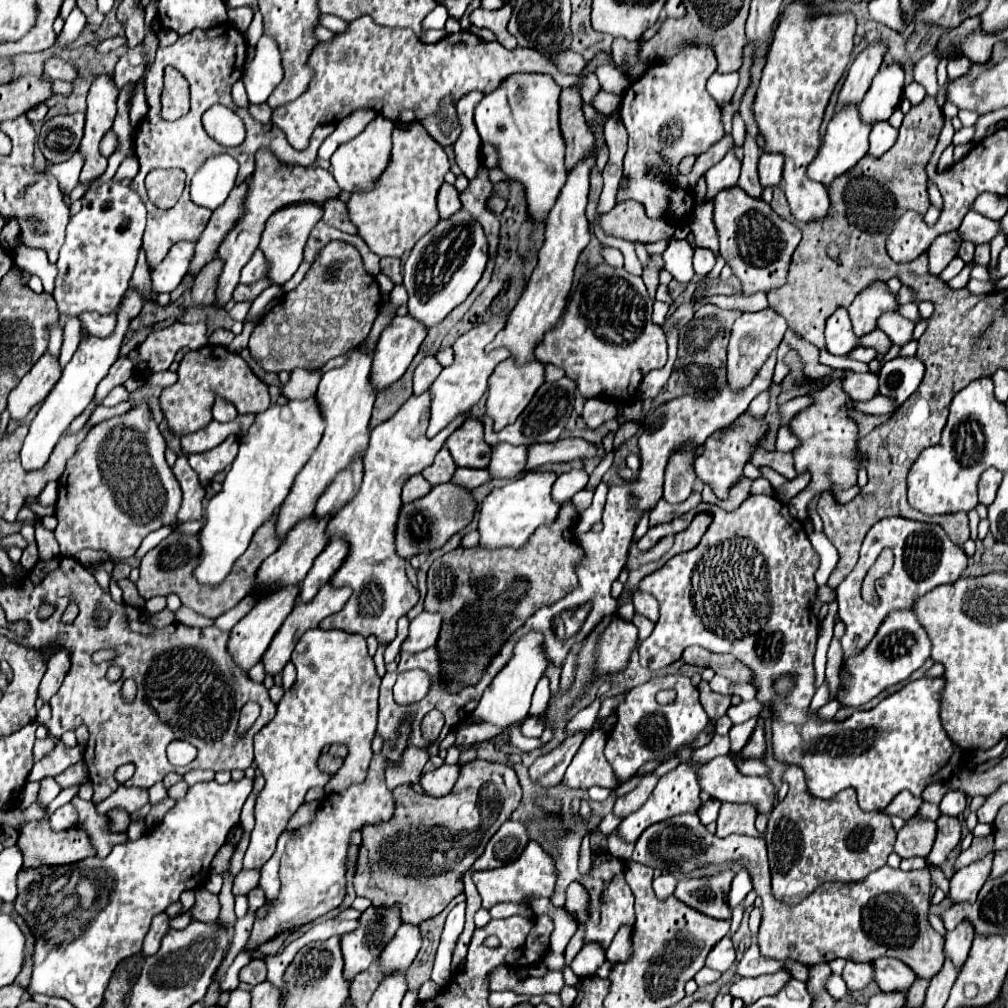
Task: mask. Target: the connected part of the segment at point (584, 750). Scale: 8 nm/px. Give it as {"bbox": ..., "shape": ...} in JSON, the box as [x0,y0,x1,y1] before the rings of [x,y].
{"bbox":[560,730,620,790],"shape":[[[594,730],[582,742],[580,750],[572,758],[572,764],[568,766],[560,784],[572,790],[590,788],[590,786],[616,788],[620,782],[614,782],[614,772],[604,760],[604,754],[602,754],[604,742],[606,742],[606,734],[600,730]]]}

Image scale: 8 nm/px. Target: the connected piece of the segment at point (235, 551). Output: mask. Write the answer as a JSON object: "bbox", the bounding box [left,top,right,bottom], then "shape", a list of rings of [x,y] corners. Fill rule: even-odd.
{"bbox":[192,398,324,588],"shape":[[[314,398],[290,400],[288,406],[270,406],[268,410],[264,410],[256,416],[256,422],[252,424],[252,428],[240,438],[240,452],[238,452],[236,460],[232,462],[232,468],[226,474],[222,490],[204,502],[206,524],[198,532],[198,542],[200,542],[202,550],[200,550],[198,564],[192,572],[192,576],[202,586],[210,586],[210,588],[218,586],[230,574],[234,562],[246,552],[254,532],[266,520],[270,520],[274,510],[278,510],[280,504],[286,500],[286,494],[290,494],[290,486],[294,484],[294,478],[304,468],[304,464],[310,460],[310,454],[314,454],[314,450],[318,448],[322,430],[324,430],[324,422],[322,422],[322,416],[318,412]]]}

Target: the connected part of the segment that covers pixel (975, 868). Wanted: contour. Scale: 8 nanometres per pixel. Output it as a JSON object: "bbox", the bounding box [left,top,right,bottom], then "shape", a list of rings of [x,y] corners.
{"bbox":[948,854,992,904],"shape":[[[992,854],[954,872],[954,876],[950,878],[950,890],[948,890],[948,898],[952,900],[952,904],[974,902],[974,898],[978,896],[978,890],[988,880],[990,866],[992,866]]]}

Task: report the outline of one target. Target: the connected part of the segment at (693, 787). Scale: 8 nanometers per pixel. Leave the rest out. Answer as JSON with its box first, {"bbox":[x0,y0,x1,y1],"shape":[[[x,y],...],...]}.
{"bbox":[618,764,702,842],"shape":[[[680,764],[680,766],[676,766],[674,770],[670,770],[668,774],[664,774],[664,776],[658,780],[654,792],[650,794],[650,798],[646,800],[646,804],[644,804],[640,810],[636,810],[634,814],[630,814],[628,818],[622,820],[622,824],[618,826],[618,838],[620,838],[622,842],[636,842],[638,836],[640,836],[650,824],[662,822],[662,820],[666,820],[666,818],[672,818],[672,816],[684,814],[684,812],[694,814],[694,812],[698,812],[700,804],[702,804],[702,802],[700,802],[700,786],[698,786],[698,782],[696,782],[696,774],[694,774],[694,770],[692,770],[690,766]]]}

